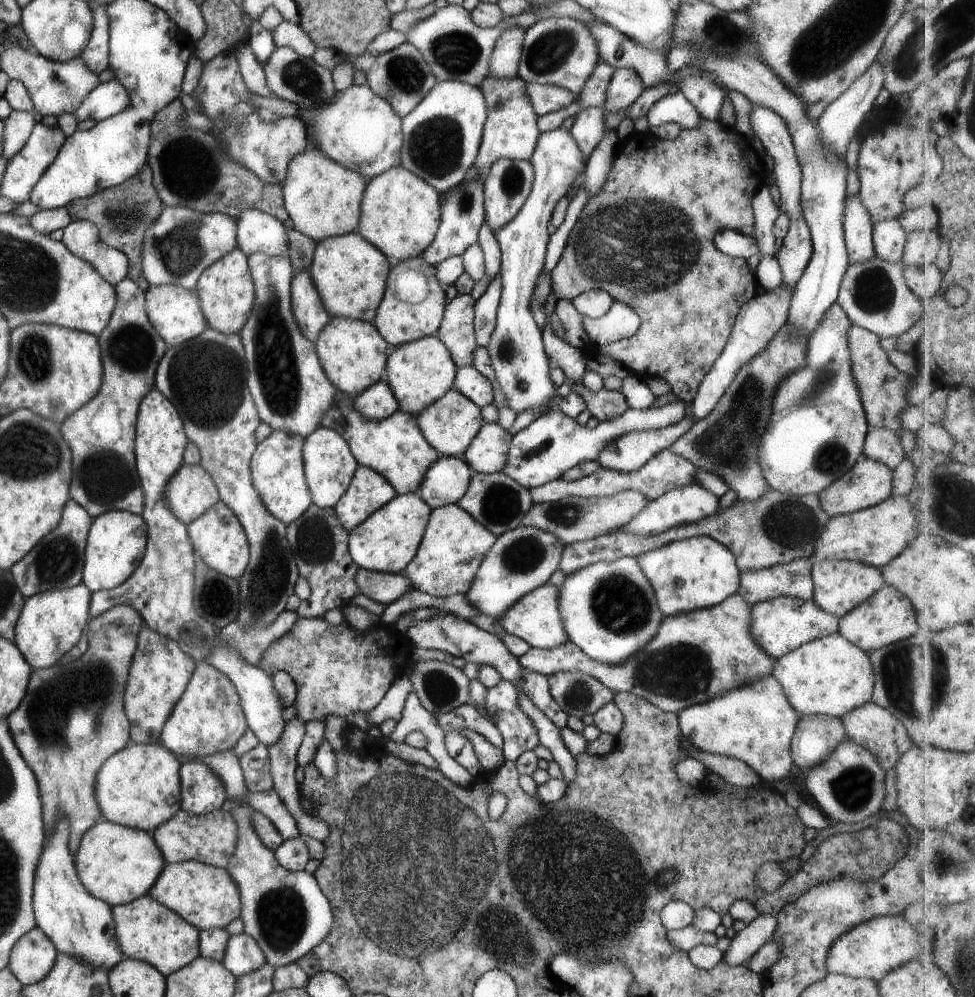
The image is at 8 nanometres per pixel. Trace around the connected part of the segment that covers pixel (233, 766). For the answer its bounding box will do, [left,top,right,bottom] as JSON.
[198,751,248,800]

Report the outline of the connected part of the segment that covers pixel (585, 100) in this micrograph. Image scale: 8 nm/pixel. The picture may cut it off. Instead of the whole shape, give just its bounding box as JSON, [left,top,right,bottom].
[577,64,615,109]

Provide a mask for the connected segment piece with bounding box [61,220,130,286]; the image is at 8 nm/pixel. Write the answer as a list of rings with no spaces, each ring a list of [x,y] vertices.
[[[73,221],[64,228],[61,242],[72,254],[90,262],[108,283],[116,286],[128,277],[130,264],[126,254],[100,243],[99,231],[92,222]]]

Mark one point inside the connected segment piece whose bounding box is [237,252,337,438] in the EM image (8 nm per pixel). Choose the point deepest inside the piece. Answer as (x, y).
(287, 382)

